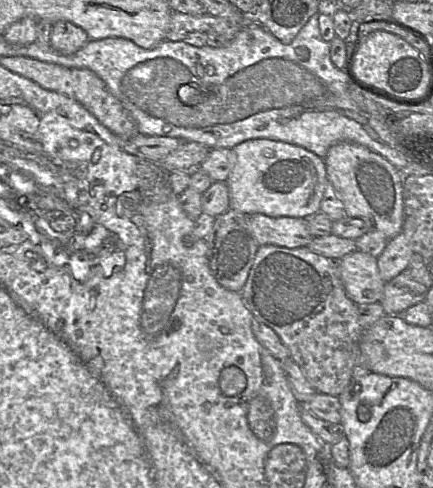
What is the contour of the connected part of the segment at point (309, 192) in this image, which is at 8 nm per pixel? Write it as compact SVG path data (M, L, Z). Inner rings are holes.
M270 139L247 140L232 149L235 164L226 180L231 209L245 215L298 218L320 211L328 183L324 159L303 147Z

